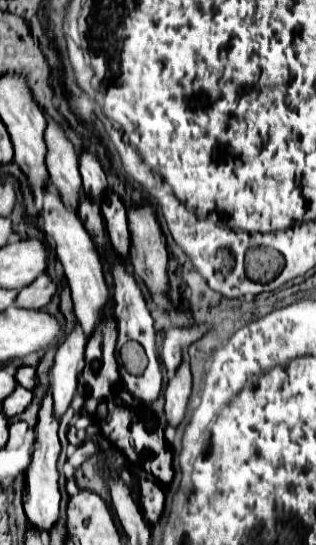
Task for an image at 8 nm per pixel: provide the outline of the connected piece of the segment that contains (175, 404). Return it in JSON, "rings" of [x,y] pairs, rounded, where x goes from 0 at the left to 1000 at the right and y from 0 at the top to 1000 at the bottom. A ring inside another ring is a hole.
{"rings":[[[582,664],[557,679],[557,694],[544,694],[519,716],[525,730],[525,771],[544,785],[563,785],[570,774],[589,763],[595,734],[608,723],[608,690],[601,690],[601,672]]]}

